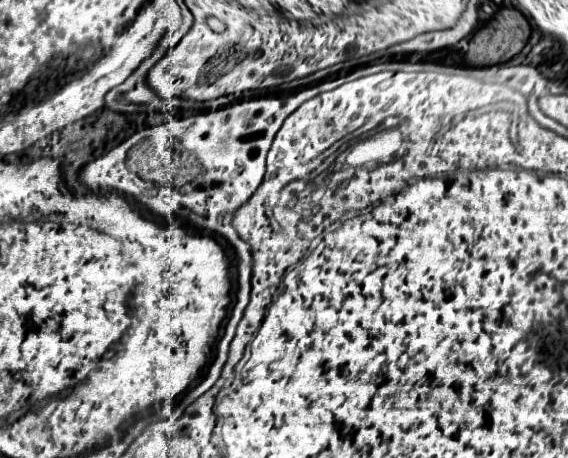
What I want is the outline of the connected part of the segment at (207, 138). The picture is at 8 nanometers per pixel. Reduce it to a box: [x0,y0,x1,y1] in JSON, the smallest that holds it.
[78,52,414,420]

